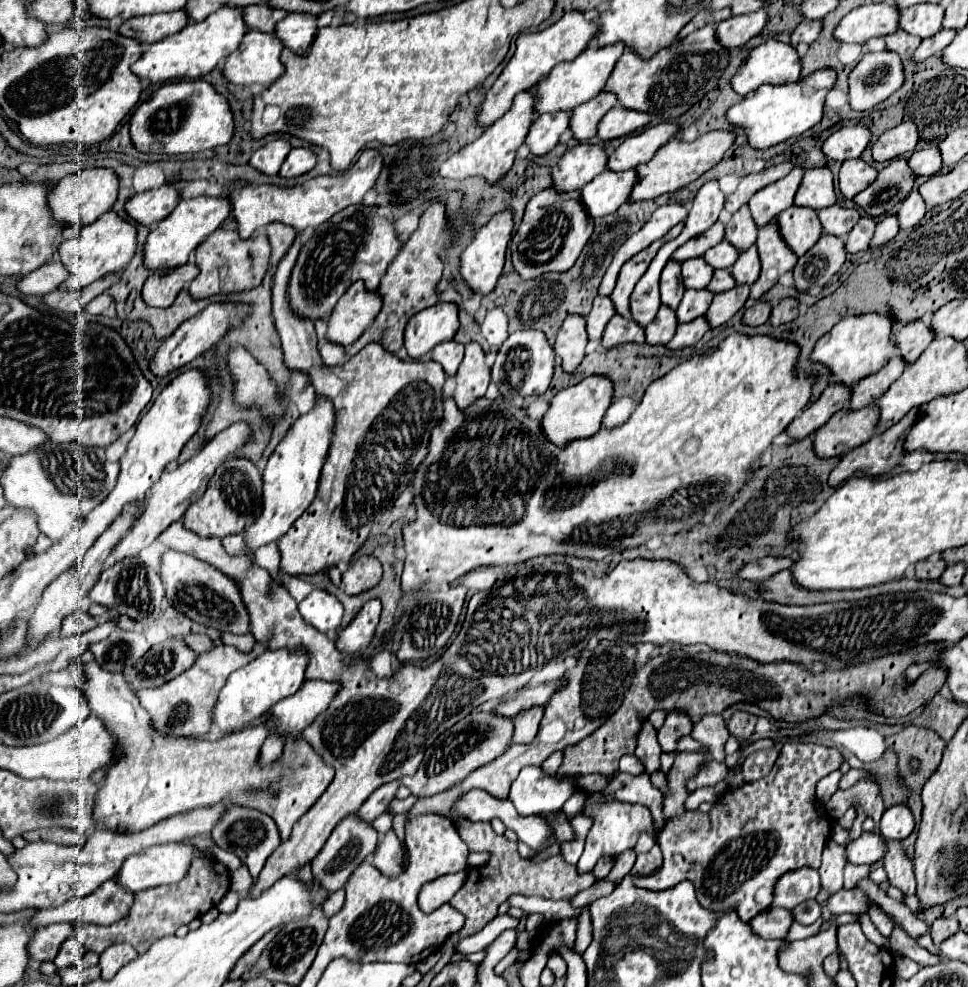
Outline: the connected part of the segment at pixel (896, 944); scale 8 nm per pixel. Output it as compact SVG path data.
M894 923L894 931L892 931L892 943L890 943L890 951L894 951L896 955L900 957L908 957L912 961L916 961L918 965L934 965L934 963L940 963L940 957L938 955L932 955L928 953L926 949L922 949L916 941L912 941L904 929L900 929L900 925Z

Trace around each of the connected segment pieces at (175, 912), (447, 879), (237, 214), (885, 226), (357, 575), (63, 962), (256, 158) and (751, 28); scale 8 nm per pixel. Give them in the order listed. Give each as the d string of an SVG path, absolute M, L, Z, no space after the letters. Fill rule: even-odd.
M194 857L188 869L188 877L172 885L152 887L136 893L134 905L130 907L126 917L122 917L112 925L92 925L92 923L80 925L78 935L82 937L84 947L94 953L102 953L112 943L124 941L130 943L142 955L154 941L166 935L174 935L180 925L188 925L190 921L202 917L206 911L216 907L228 889L230 889L230 871L222 863L208 857Z
M464 871L460 873L450 873L444 877L438 877L434 881L430 881L428 885L424 885L420 889L418 895L418 905L424 913L430 913L434 909L438 909L440 905L448 903L452 899L452 895L464 885Z
M364 151L348 171L334 175L334 177L320 175L298 187L288 187L288 189L282 189L276 185L234 187L226 193L226 197L230 199L230 205L232 205L232 217L236 221L236 231L240 239L248 239L256 229L266 227L268 223L274 223L274 221L290 225L298 233L308 227L318 227L324 221L328 221L328 217L338 213L340 209L360 203L364 193L374 187L376 175L380 173L380 169L382 169L382 157L376 151Z
M886 215L878 225L876 225L876 231L874 231L874 237L872 237L872 245L870 247L882 247L884 243L888 243L890 239L894 239L898 235L898 219L894 215Z
M364 555L352 561L342 573L342 587L346 595L360 595L376 587L382 579L382 565L374 555Z
M66 939L66 941L62 943L56 959L54 959L54 965L56 965L58 969L66 969L66 967L74 965L76 961L80 961L80 959L84 957L84 953L86 953L86 949L82 947L82 943L72 941L72 939Z
M284 139L270 141L252 153L250 165L264 175L278 175L278 169L282 165L282 161L286 159L288 151L290 151L290 145Z
M764 9L748 13L748 15L730 17L722 23L718 23L716 41L720 41L720 45L724 45L726 49L742 47L746 41L750 41L754 35L758 35L764 25L766 25L766 11Z

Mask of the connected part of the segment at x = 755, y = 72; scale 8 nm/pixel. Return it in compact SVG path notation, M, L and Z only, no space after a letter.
M768 41L750 51L746 61L734 73L732 89L746 97L760 85L784 85L800 79L800 59L788 43Z

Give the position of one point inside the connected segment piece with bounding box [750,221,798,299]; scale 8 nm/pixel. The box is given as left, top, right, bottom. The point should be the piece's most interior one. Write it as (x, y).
(777, 259)

